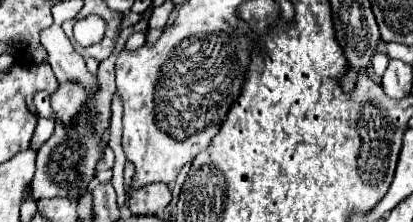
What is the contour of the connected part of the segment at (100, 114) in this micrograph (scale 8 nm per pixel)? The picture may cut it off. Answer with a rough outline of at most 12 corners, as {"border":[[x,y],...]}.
{"border":[[147,17],[119,33],[97,91],[37,151],[35,199],[79,201],[111,123],[115,59]]}

